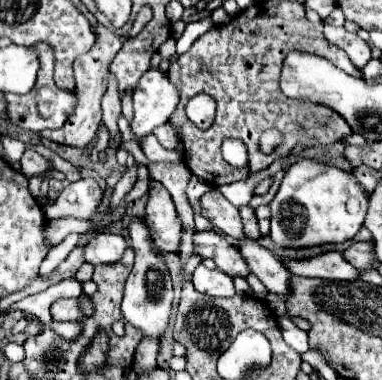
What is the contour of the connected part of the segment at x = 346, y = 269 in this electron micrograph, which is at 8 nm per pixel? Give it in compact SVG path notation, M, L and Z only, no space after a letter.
M337 251L307 259L307 261L287 261L287 269L293 275L303 277L319 277L319 279L331 279L331 281L357 281L359 271L345 261L345 257Z

